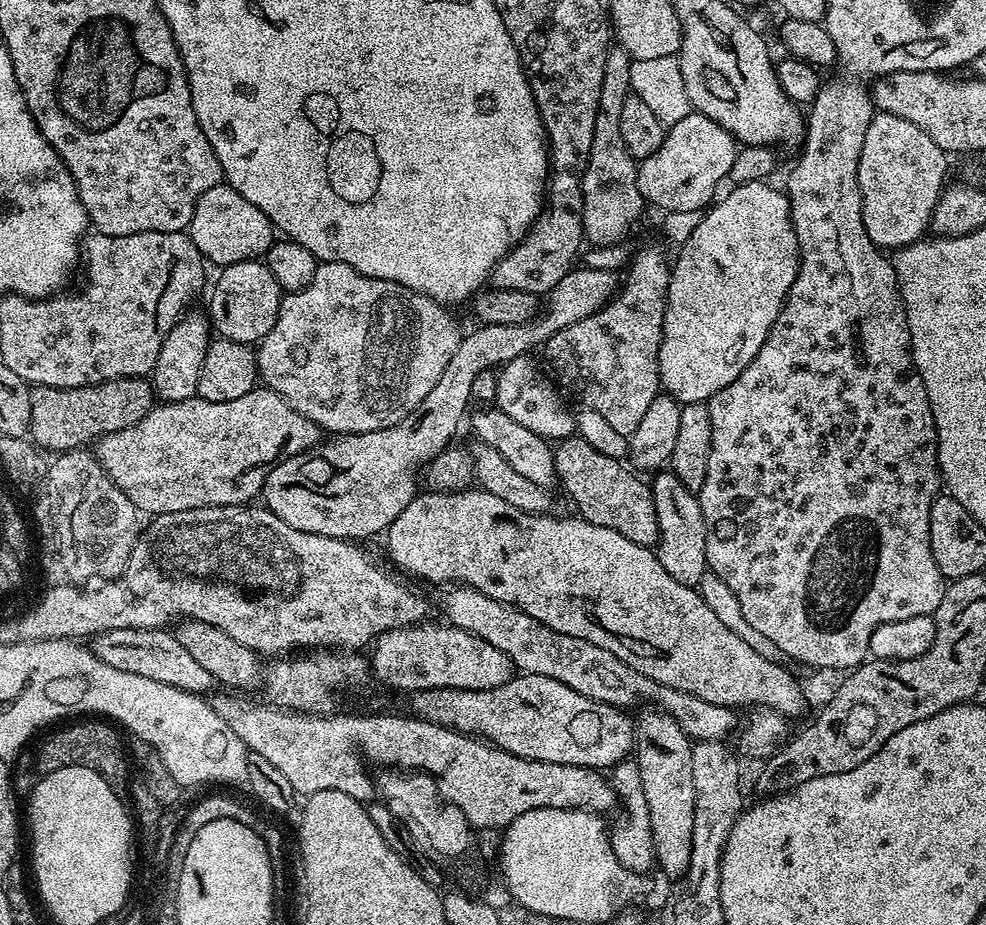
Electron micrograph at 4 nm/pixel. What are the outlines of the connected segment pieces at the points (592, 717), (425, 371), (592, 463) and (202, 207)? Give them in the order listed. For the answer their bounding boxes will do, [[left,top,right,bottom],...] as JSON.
[[408,673,634,770],[256,262,462,434],[554,434,659,548],[190,182,274,266]]

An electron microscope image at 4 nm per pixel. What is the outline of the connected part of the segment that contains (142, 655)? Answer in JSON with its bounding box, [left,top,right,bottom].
[94,628,213,694]

